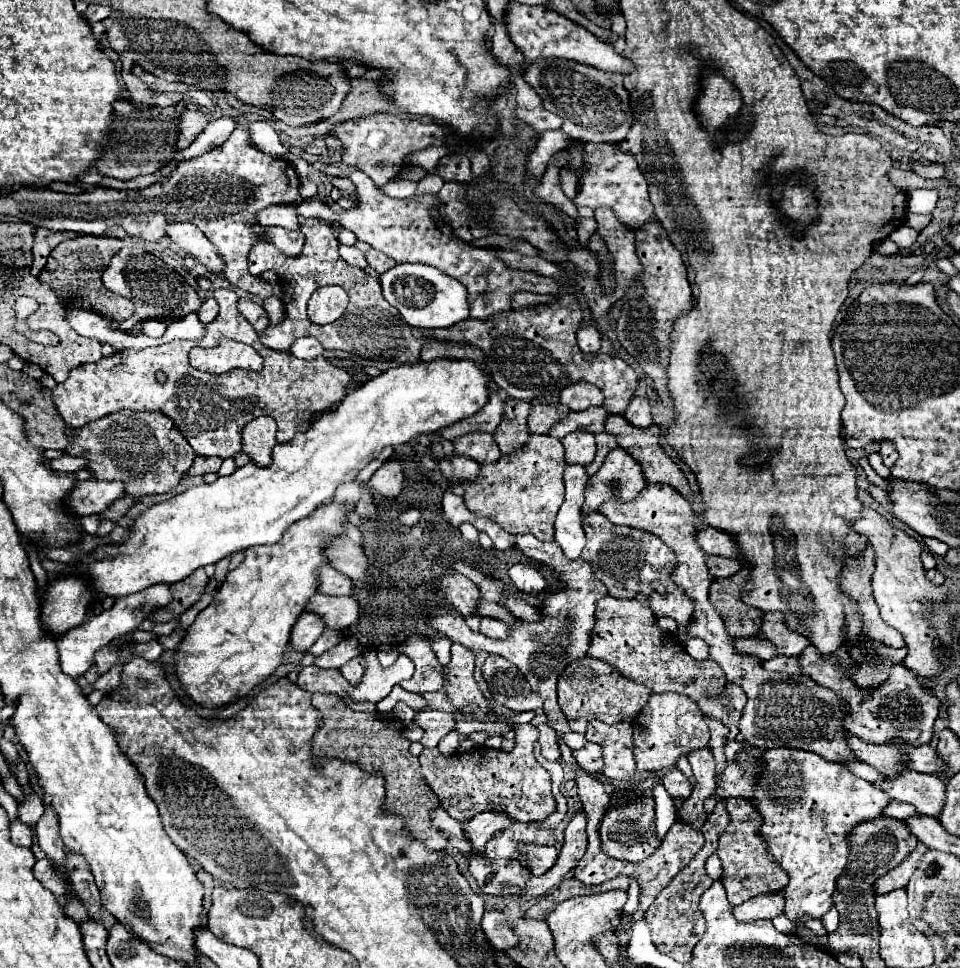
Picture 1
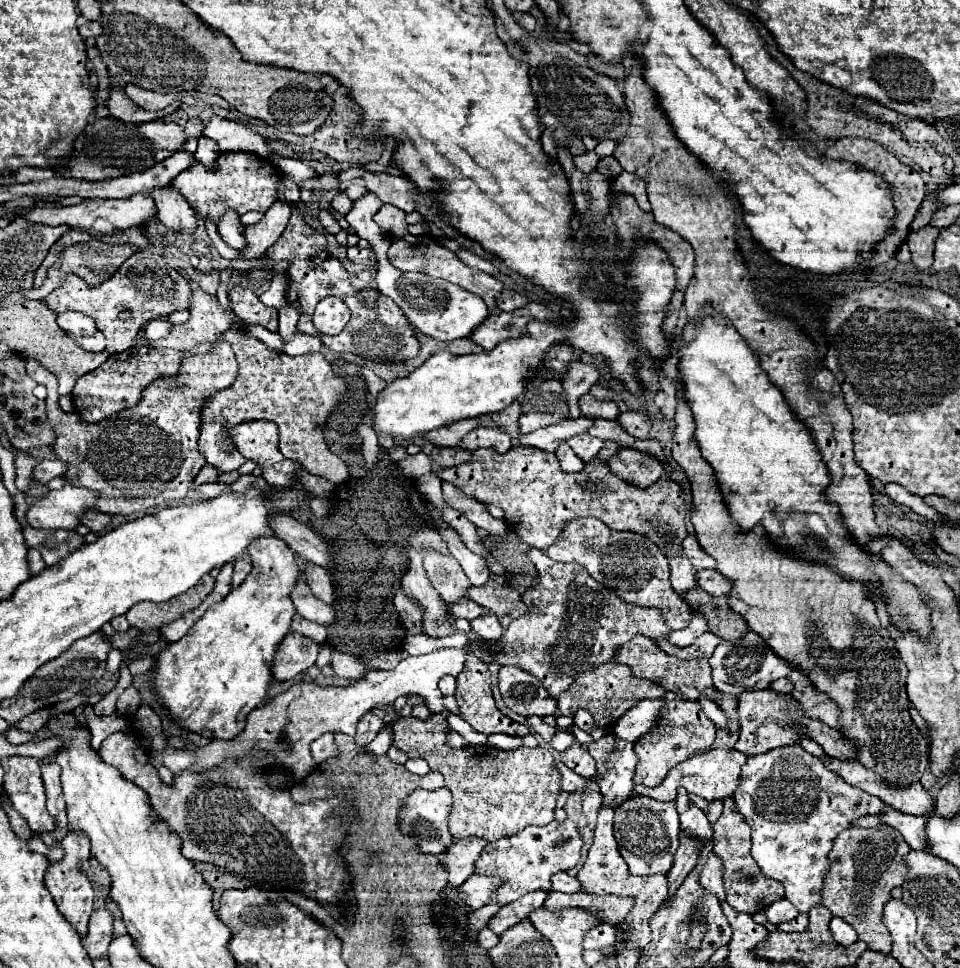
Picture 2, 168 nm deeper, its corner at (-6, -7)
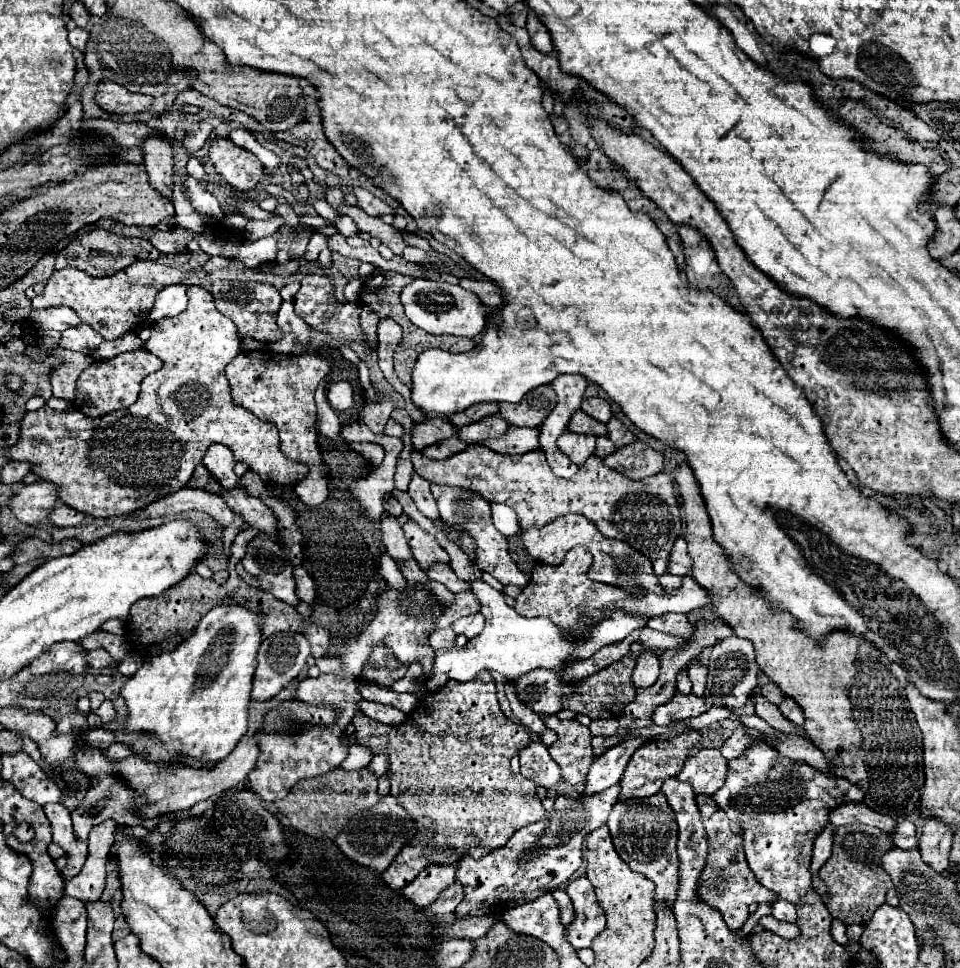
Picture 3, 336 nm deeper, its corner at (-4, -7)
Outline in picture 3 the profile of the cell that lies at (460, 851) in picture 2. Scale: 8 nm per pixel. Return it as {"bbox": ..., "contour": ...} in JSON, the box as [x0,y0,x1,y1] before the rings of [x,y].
{"bbox":[402,865,456,907],"contour":[[[430,865],[412,883],[402,889],[402,895],[416,907],[430,905],[442,889],[456,881],[456,867],[452,865]]]}

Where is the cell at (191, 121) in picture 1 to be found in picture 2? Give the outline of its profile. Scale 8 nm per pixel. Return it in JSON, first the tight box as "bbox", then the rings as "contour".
{"bbox":[140,121,188,161],"contour":[[[152,121],[152,123],[142,123],[140,133],[146,135],[154,149],[156,149],[156,161],[168,159],[172,153],[180,151],[184,147],[188,135],[178,123],[168,123],[168,121]]]}

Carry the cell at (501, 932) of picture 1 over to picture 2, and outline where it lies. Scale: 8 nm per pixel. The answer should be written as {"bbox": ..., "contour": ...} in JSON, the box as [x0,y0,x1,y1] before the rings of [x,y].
{"bbox":[478,927,498,949],"contour":[[[486,927],[478,933],[478,945],[482,945],[484,949],[492,949],[496,943],[498,943],[498,935],[492,933],[492,929]]]}

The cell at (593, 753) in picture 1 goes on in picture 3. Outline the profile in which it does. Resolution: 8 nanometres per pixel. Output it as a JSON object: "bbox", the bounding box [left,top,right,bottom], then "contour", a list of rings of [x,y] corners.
{"bbox":[544,715,592,785],"contour":[[[554,715],[544,719],[544,725],[556,731],[558,741],[548,747],[550,757],[562,769],[564,781],[578,785],[586,781],[586,773],[592,765],[592,745],[590,745],[590,729],[582,723],[574,721],[560,721]]]}

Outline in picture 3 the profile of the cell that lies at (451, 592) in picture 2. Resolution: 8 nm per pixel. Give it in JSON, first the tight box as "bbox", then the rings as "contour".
{"bbox":[402,521,450,569],"contour":[[[408,521],[402,525],[404,533],[406,533],[406,539],[410,543],[410,549],[412,549],[412,555],[414,559],[418,561],[418,565],[422,569],[426,569],[430,563],[434,561],[442,561],[442,563],[450,563],[450,557],[448,553],[438,545],[438,541],[434,539],[434,535],[426,533],[418,523],[414,521]]]}

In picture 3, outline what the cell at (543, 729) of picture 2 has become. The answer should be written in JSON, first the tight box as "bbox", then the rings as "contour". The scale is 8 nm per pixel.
{"bbox":[506,681,544,733],"contour":[[[506,681],[506,697],[510,701],[510,707],[514,711],[514,715],[520,719],[520,723],[524,723],[528,729],[532,729],[534,733],[540,733],[544,731],[544,721],[538,713],[534,713],[532,709],[528,709],[526,705],[522,705],[522,701],[518,699],[516,695],[516,687],[514,687],[514,681]]]}

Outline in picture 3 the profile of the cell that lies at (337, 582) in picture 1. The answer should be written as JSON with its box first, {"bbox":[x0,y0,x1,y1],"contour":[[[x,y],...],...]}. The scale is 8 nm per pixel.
{"bbox":[294,567,314,605],"contour":[[[304,567],[294,569],[294,581],[296,581],[296,595],[300,601],[312,605],[314,603],[314,581],[308,575]]]}

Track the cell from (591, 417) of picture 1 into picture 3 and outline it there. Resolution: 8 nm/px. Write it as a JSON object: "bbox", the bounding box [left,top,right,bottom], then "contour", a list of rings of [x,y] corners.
{"bbox":[480,427,538,453],"contour":[[[508,427],[508,433],[504,433],[498,439],[486,439],[480,445],[490,447],[496,453],[526,453],[538,449],[538,429],[530,427]]]}

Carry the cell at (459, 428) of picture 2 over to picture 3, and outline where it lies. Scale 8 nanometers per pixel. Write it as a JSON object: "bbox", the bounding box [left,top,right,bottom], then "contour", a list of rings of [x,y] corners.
{"bbox":[412,417,456,451],"contour":[[[432,417],[432,419],[426,419],[412,427],[412,445],[414,445],[414,449],[422,451],[424,447],[428,447],[436,441],[454,437],[454,435],[456,435],[456,429],[446,419]]]}

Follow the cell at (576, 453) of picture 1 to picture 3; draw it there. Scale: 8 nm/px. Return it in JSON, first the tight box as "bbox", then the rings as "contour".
{"bbox":[558,431,596,465],"contour":[[[570,431],[558,437],[558,449],[576,465],[582,465],[594,453],[596,437],[594,435],[574,435]]]}

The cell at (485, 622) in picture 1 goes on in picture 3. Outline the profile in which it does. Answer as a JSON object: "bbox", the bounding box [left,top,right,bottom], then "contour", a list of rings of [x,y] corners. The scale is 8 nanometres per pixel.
{"bbox":[452,613,484,639],"contour":[[[476,613],[476,615],[468,615],[468,617],[462,617],[458,621],[454,621],[452,629],[458,633],[458,635],[466,635],[468,639],[474,639],[484,627],[484,617],[482,613]]]}

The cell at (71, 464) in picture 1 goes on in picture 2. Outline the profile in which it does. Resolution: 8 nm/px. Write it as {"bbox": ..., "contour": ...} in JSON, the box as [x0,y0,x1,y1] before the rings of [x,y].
{"bbox":[34,461,68,481],"contour":[[[40,461],[36,467],[34,467],[34,481],[52,481],[60,475],[64,475],[68,471],[68,465],[64,465],[64,461]]]}

